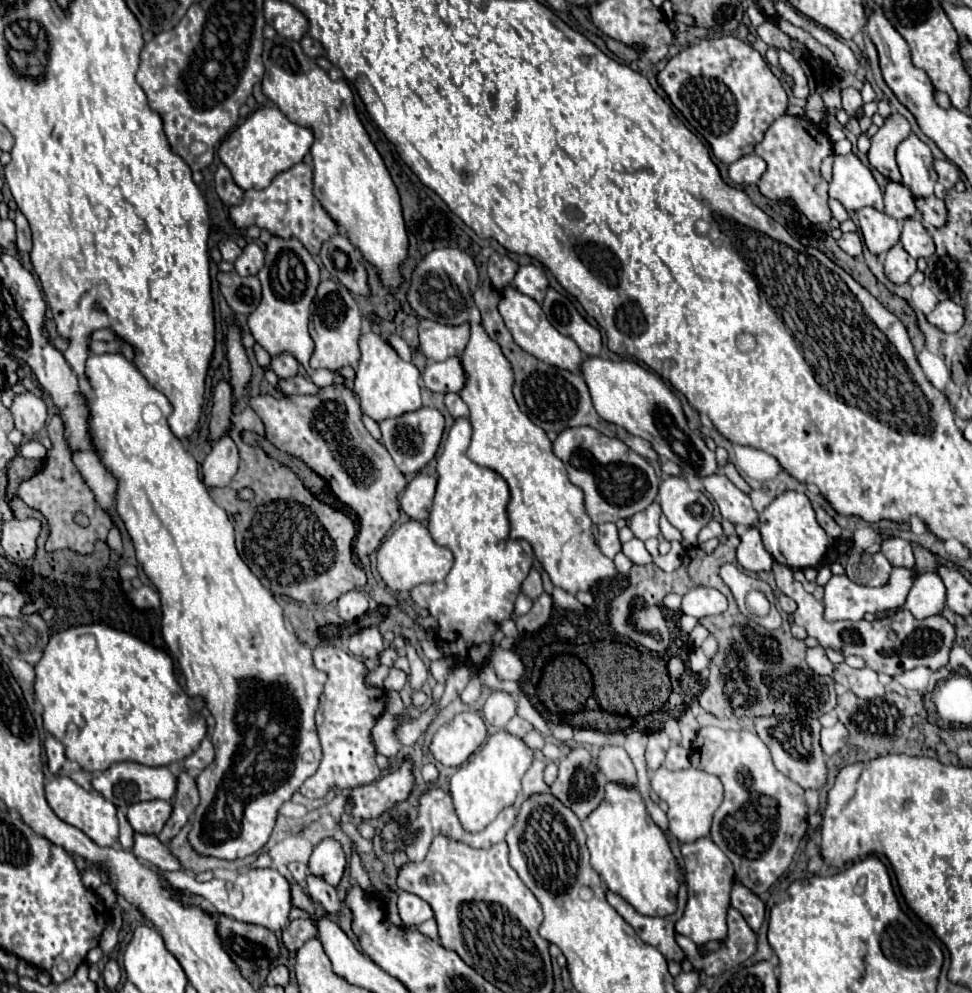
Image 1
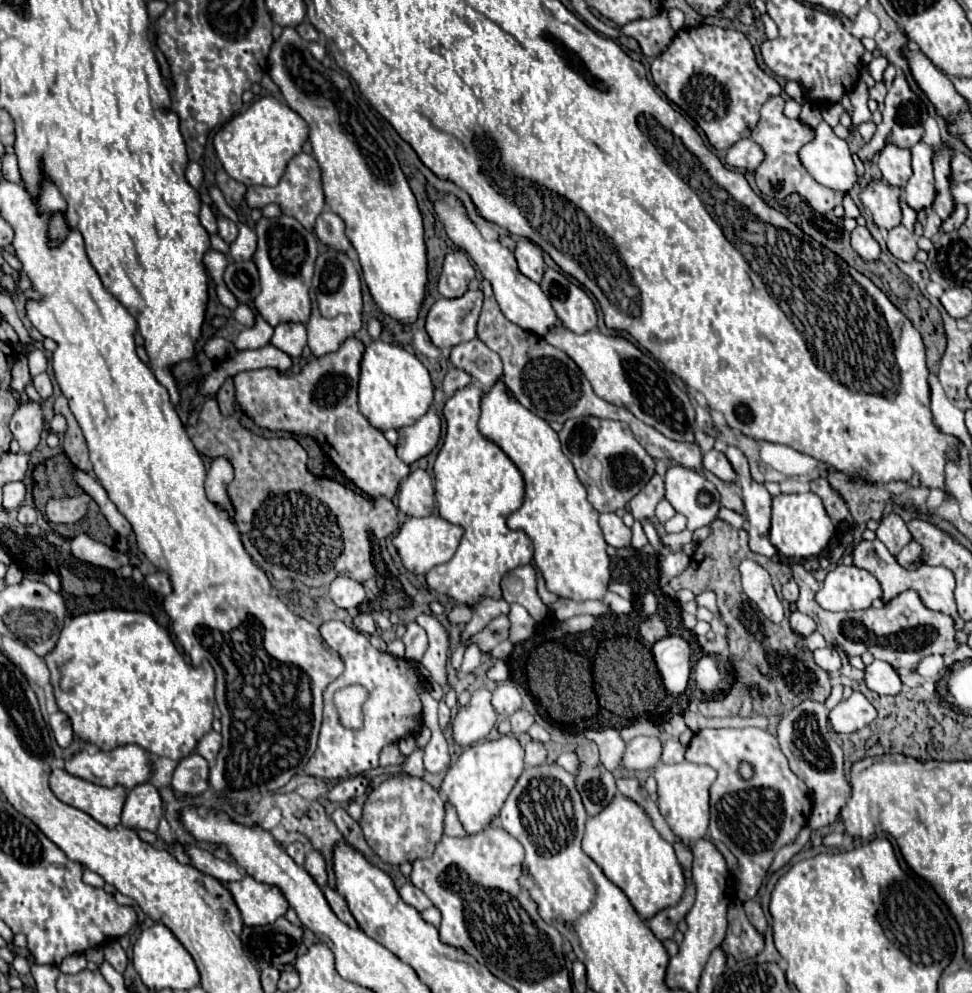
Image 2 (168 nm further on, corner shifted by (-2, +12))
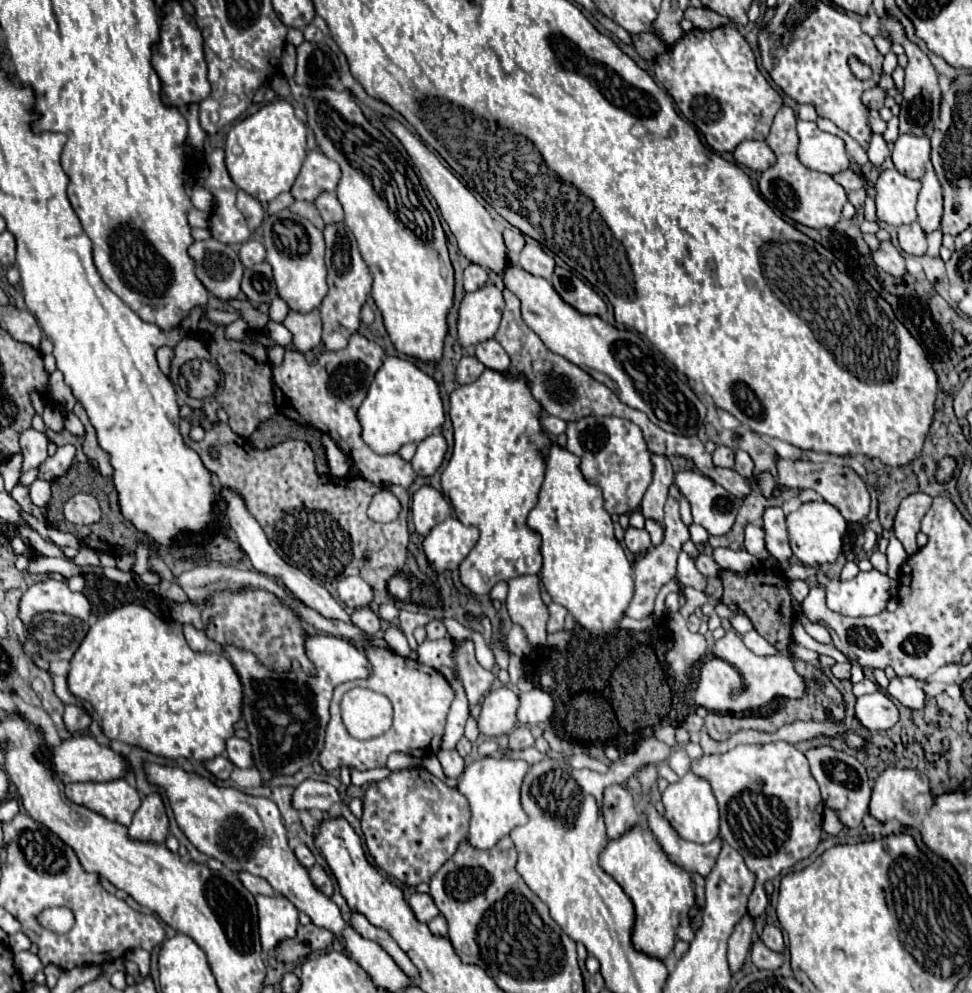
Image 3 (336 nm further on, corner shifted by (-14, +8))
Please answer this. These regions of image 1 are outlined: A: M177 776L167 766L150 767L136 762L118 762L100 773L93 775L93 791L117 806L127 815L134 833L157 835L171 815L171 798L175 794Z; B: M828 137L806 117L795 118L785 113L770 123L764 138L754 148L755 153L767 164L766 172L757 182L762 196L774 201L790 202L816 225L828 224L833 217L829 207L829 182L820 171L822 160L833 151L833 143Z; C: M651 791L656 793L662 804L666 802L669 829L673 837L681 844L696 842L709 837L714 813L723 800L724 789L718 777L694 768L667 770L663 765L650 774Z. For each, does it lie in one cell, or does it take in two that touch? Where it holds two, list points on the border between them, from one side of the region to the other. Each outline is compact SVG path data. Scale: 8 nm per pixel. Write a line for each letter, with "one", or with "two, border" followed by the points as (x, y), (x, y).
A: two, border (170, 801), (159, 798), (144, 801), (138, 800), (126, 810), (126, 813)
B: one
C: one

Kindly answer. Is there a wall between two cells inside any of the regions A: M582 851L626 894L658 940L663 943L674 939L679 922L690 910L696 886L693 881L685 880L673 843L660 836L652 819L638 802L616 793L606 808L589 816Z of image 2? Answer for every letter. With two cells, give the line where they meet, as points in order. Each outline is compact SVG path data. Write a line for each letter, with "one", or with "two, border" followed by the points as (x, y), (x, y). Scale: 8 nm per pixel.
A: two, border (686, 880), (681, 897), (676, 903), (660, 909), (644, 920)

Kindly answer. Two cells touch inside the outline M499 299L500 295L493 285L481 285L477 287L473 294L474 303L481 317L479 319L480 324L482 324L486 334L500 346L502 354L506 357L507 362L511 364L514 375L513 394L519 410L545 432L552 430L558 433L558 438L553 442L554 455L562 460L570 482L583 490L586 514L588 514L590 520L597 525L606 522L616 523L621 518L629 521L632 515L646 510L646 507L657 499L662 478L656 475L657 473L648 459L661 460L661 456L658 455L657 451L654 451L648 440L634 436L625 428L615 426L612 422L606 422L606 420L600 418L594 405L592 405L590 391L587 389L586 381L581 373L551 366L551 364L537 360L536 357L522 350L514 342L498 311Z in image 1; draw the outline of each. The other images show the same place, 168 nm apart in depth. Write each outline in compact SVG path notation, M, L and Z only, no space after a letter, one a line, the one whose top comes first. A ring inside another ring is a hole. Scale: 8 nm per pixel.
M481 285L477 287L477 290L473 294L474 303L481 317L479 319L480 324L482 324L486 334L500 346L502 354L506 357L507 362L511 364L511 370L514 375L513 394L518 403L519 410L526 414L527 418L530 418L536 426L542 428L545 432L552 430L559 433L566 430L566 428L590 426L590 428L595 428L595 430L606 434L606 436L622 439L622 442L627 444L630 450L633 450L634 453L642 456L642 458L654 461L661 460L661 456L658 455L657 451L654 451L648 440L634 436L625 428L615 426L612 422L606 422L606 420L600 418L594 405L592 405L590 391L587 389L586 381L581 373L570 372L563 370L562 367L551 366L551 364L537 360L536 357L522 350L514 342L498 311L499 299L500 295L493 285Z
M590 426L566 428L559 432L557 437L553 442L554 455L562 460L570 482L583 490L586 514L594 524L616 523L621 518L629 521L632 515L646 510L646 507L657 499L662 478L656 475L647 458L642 458L630 450L622 439L606 436Z

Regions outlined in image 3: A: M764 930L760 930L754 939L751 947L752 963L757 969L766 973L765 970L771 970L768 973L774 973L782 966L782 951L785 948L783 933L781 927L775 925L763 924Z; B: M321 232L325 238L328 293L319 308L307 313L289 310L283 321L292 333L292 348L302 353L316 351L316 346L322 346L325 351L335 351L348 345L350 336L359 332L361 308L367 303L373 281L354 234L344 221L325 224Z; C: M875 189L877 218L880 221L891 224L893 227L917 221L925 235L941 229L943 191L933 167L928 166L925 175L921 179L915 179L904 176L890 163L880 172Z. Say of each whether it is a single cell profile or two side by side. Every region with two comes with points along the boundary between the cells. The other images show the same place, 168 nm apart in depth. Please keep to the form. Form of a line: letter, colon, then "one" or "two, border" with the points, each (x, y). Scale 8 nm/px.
A: two, border (757, 937), (769, 949), (780, 953)
B: two, border (319, 308), (322, 324), (320, 342), (322, 345)
C: two, border (921, 179), (920, 189), (914, 206), (917, 220)

